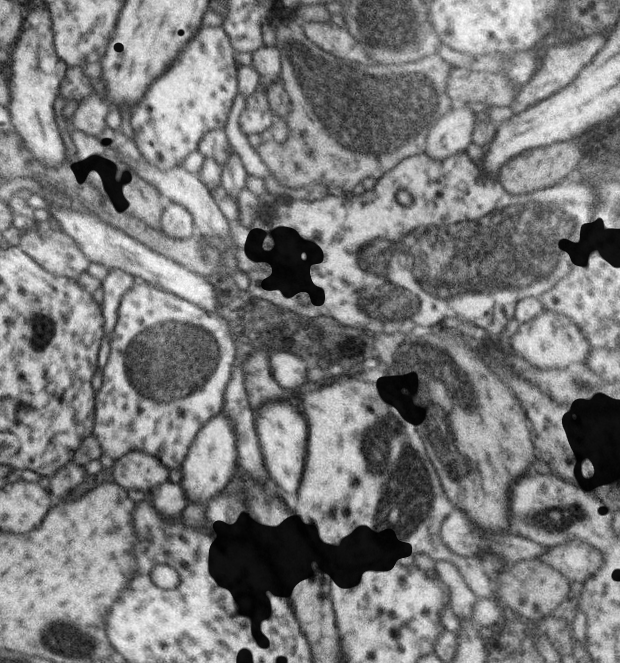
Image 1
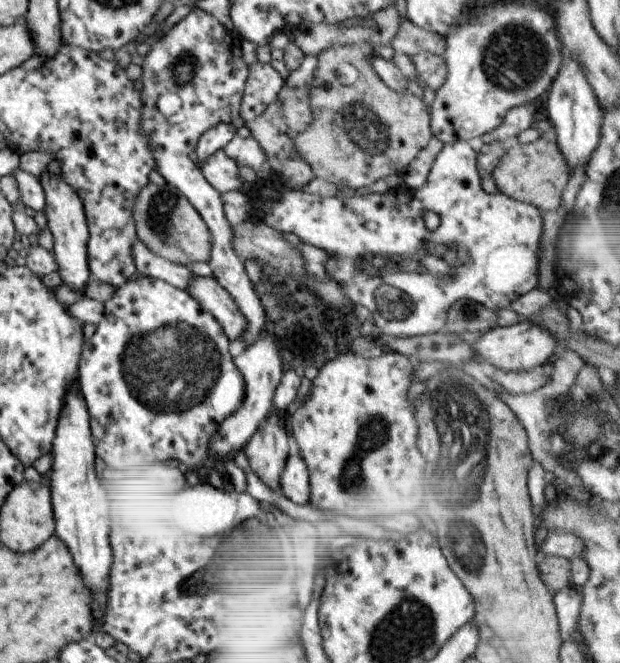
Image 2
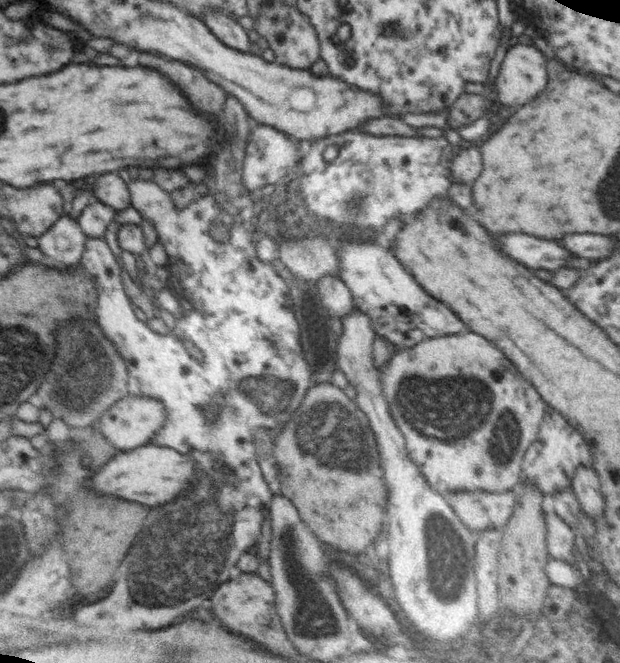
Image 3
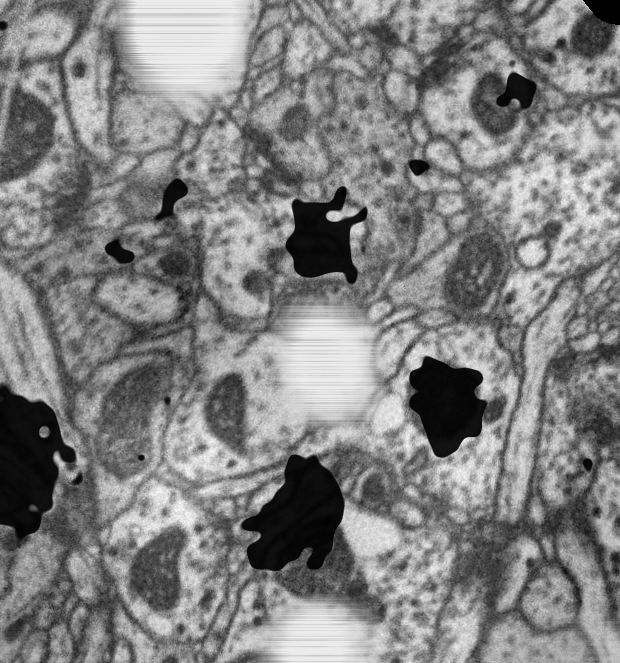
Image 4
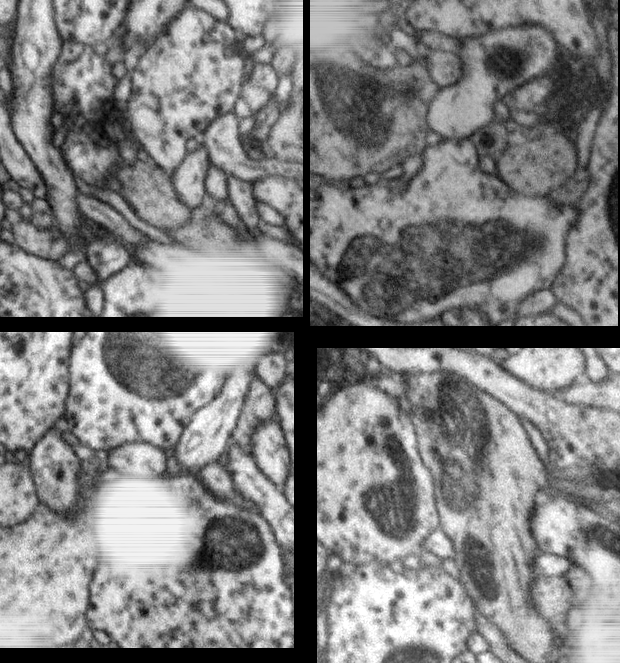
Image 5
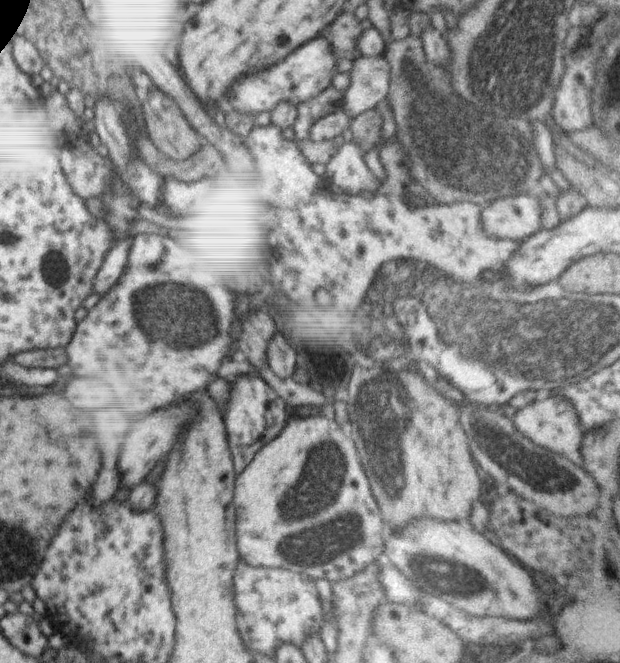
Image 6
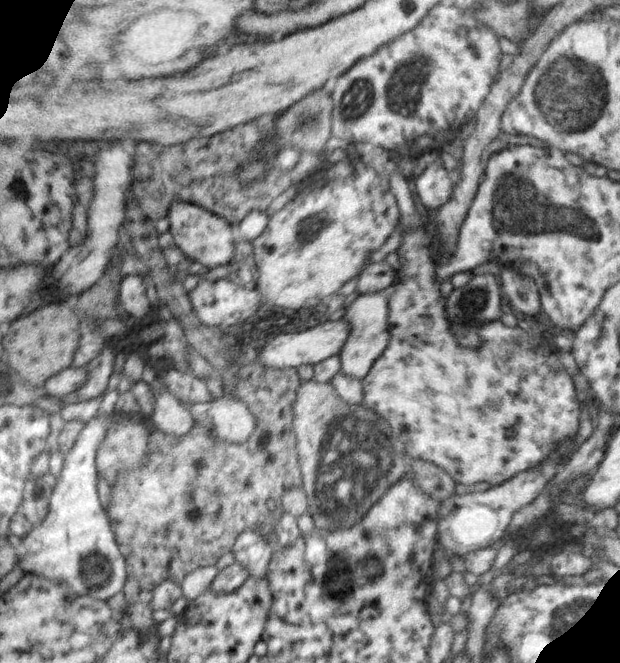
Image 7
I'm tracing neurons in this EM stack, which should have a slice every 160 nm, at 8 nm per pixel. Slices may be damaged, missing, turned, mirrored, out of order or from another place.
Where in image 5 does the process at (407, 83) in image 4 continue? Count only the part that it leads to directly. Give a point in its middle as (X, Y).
(258, 91)

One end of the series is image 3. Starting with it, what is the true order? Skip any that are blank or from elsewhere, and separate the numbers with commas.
3, 6, 1, 5, 2, 4, 7

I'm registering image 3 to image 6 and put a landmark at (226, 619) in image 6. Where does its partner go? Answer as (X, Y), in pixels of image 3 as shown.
(594, 420)

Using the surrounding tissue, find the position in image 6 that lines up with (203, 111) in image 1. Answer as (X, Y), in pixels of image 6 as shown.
(288, 95)

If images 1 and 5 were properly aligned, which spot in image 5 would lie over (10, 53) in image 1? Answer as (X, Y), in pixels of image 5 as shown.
(10, 36)

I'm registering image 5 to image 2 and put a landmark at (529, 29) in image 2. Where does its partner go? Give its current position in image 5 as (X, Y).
(527, 23)

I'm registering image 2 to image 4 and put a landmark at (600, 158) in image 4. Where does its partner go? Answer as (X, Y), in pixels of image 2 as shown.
(72, 94)

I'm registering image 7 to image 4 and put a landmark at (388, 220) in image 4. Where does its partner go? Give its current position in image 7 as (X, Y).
(255, 462)

